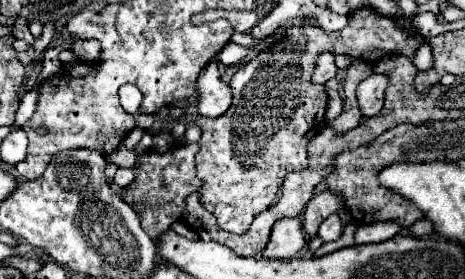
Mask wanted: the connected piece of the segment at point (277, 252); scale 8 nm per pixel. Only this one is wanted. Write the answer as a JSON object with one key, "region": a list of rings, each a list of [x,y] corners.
{"region":[[[300,216],[292,218],[280,218],[278,224],[272,226],[270,240],[262,252],[264,258],[276,258],[276,260],[288,260],[294,258],[306,244],[304,232],[302,232],[302,220]]]}

